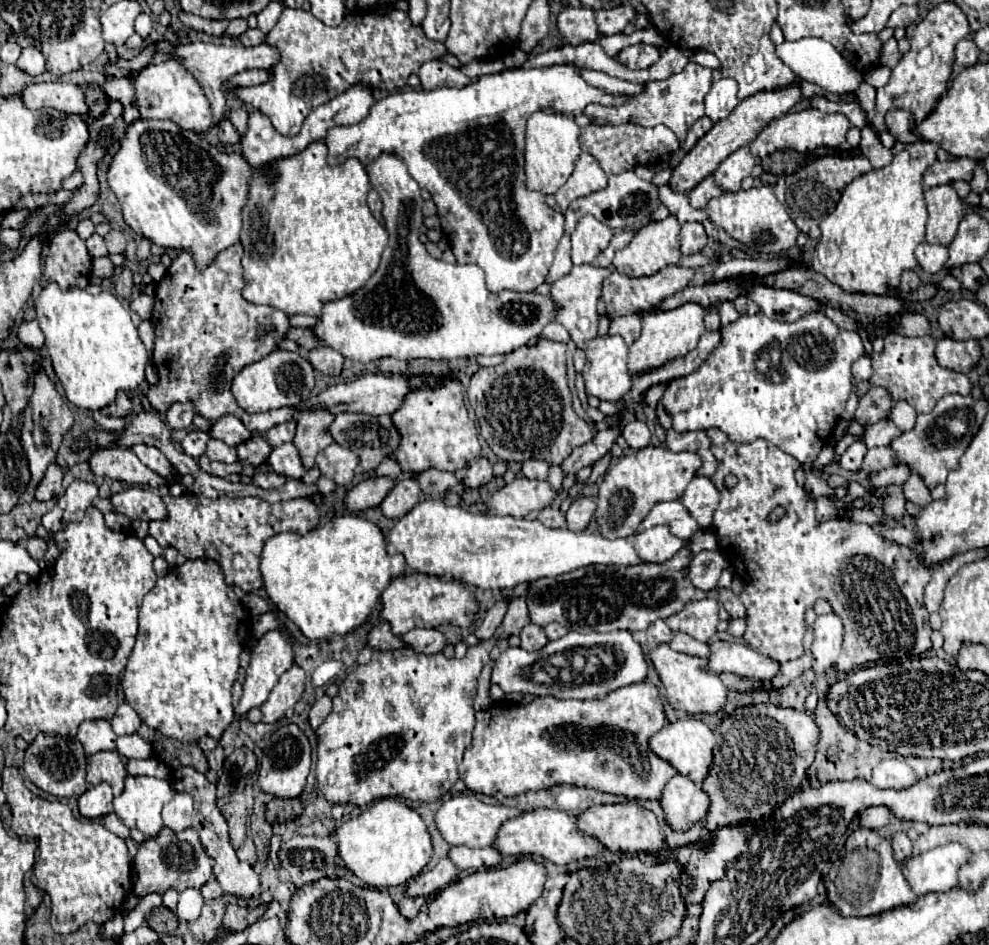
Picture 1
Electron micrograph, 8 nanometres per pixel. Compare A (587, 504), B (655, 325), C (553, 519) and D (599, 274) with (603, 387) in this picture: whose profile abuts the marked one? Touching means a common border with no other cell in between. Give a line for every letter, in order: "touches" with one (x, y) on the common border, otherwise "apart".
A: apart
B: touches (627, 361)
C: apart
D: touches (589, 340)

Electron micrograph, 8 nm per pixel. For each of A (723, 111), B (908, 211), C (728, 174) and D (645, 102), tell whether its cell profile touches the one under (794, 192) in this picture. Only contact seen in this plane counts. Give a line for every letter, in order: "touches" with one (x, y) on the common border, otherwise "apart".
A: apart
B: touches (839, 199)
C: apart
D: apart

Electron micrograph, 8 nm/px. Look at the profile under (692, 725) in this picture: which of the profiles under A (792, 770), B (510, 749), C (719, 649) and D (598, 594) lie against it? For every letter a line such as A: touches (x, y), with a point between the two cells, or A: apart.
A: touches (712, 757)
B: touches (657, 753)
C: apart
D: apart

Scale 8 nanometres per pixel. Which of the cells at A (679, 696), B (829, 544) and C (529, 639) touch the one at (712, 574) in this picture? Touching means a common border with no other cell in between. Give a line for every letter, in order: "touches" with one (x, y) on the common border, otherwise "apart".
A: apart
B: touches (723, 556)
C: apart

